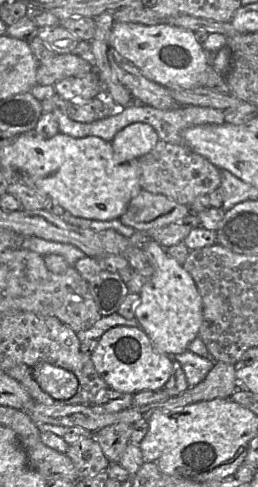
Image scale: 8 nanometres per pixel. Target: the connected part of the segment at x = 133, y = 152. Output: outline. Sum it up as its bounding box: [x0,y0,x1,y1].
[112,123,159,161]

